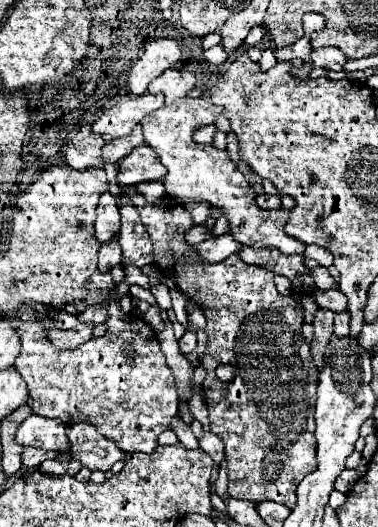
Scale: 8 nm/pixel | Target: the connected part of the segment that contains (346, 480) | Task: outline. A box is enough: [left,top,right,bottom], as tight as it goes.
[334,469,360,494]

